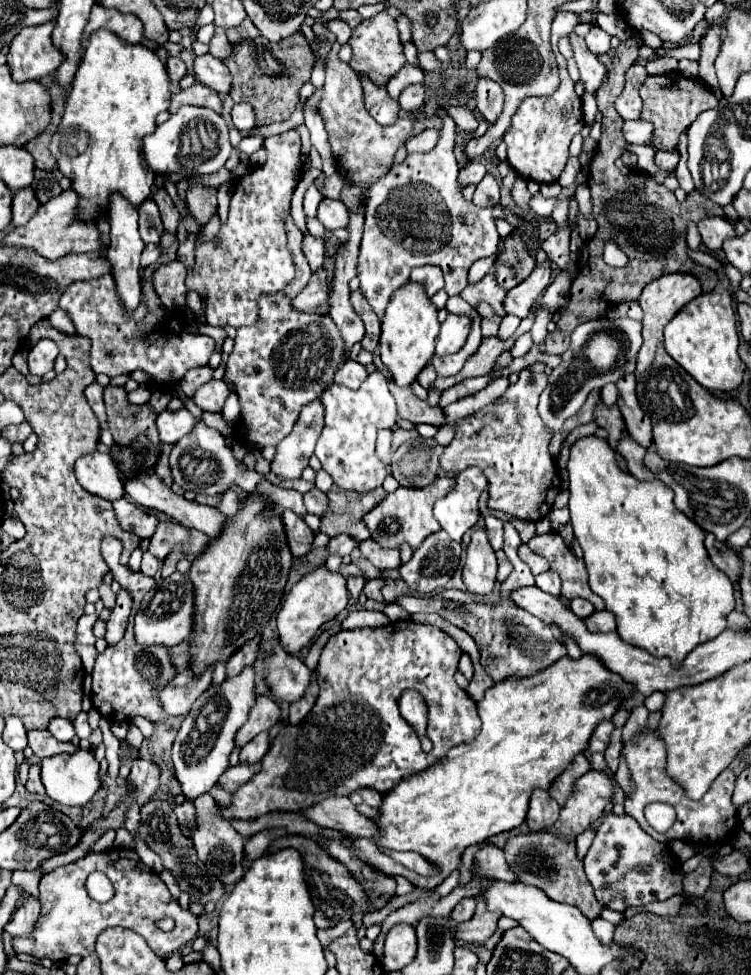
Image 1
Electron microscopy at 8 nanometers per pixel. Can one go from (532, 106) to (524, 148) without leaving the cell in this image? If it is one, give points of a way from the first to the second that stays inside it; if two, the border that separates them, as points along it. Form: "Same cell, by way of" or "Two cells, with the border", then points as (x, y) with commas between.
Same cell, by way of (531, 128)

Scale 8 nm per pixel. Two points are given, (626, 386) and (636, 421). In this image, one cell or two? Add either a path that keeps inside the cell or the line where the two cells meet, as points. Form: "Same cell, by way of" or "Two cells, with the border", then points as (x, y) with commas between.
Same cell, by way of (632, 404)

